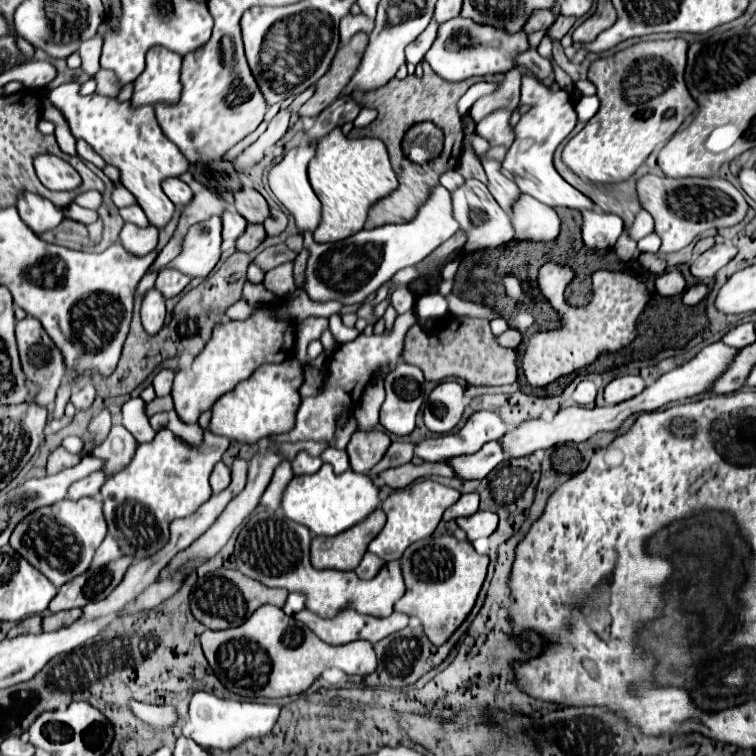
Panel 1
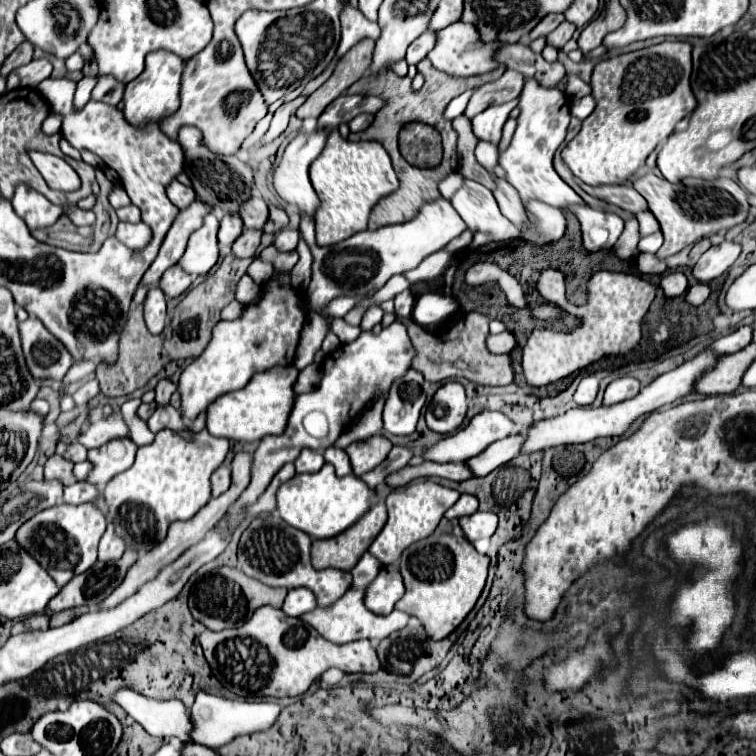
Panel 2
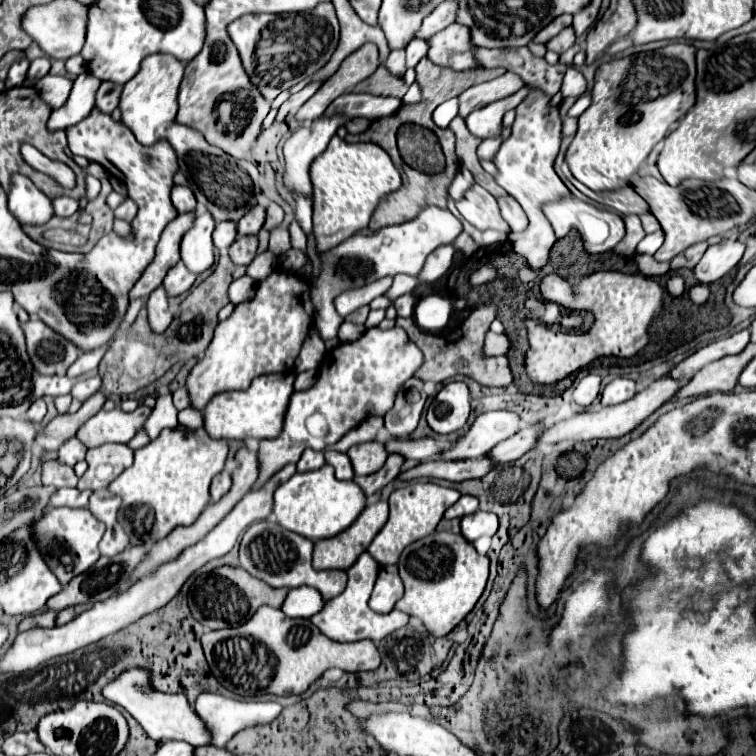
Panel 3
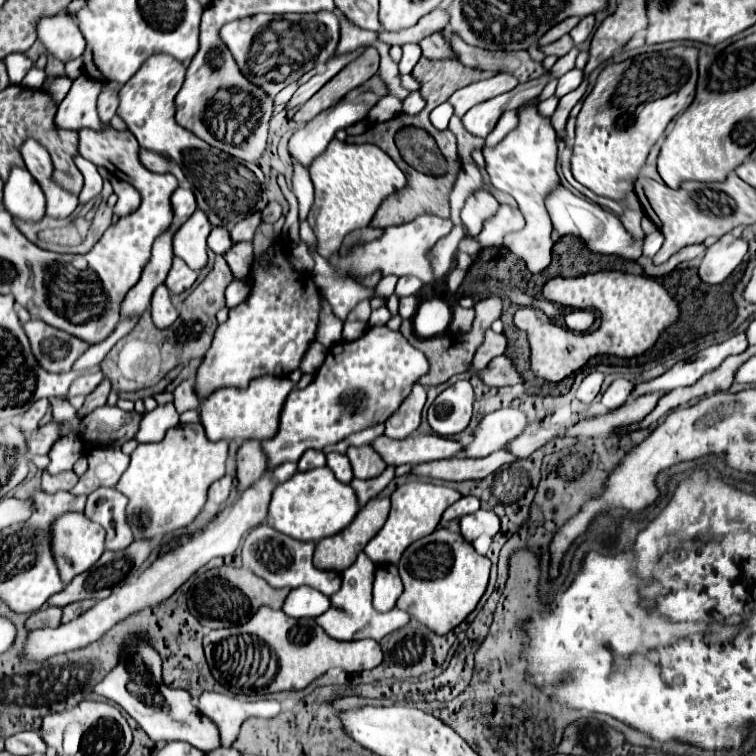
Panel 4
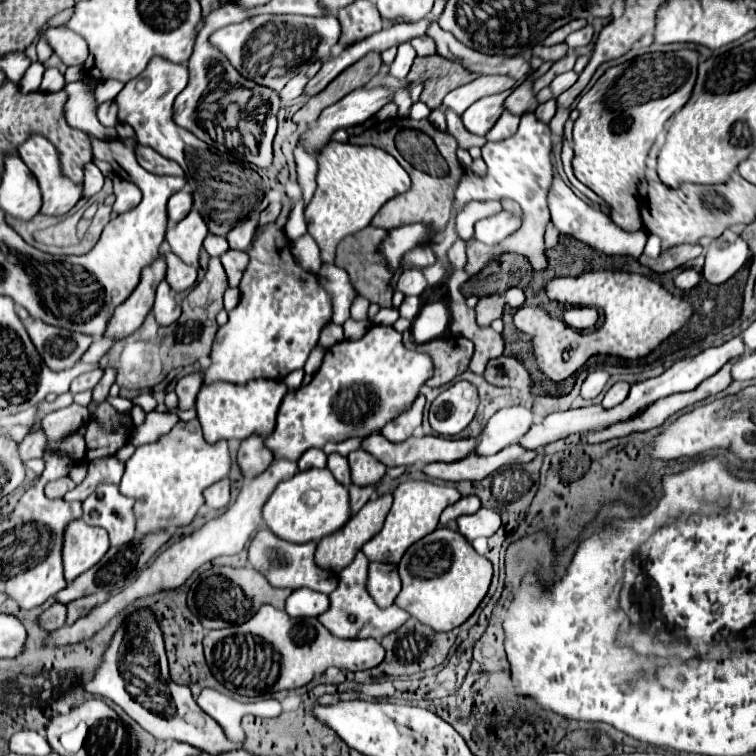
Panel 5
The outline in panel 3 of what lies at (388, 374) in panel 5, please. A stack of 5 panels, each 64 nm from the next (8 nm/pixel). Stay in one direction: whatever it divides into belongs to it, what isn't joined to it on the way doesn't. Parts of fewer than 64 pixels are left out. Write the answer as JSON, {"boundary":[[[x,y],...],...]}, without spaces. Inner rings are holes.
{"boundary":[[[398,326],[390,330],[370,328],[362,334],[362,338],[332,348],[320,366],[316,384],[308,390],[292,394],[280,436],[260,440],[260,476],[256,484],[264,484],[280,470],[280,466],[298,462],[306,448],[324,450],[326,446],[336,444],[344,434],[360,426],[364,420],[384,416],[388,410],[392,410],[392,402],[396,400],[396,394],[402,390],[404,382],[412,378],[424,364],[422,360],[422,352]]]}

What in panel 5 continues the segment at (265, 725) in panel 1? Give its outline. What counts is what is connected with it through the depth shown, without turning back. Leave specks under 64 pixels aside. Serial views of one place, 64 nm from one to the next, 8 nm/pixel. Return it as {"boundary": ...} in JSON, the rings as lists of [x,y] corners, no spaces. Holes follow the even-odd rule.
{"boundary":[[[212,688],[202,690],[196,702],[208,716],[212,716],[224,728],[226,736],[234,742],[240,740],[240,720],[244,714],[268,716],[268,718],[282,714],[282,706],[274,698],[260,700],[260,702],[238,702]]]}

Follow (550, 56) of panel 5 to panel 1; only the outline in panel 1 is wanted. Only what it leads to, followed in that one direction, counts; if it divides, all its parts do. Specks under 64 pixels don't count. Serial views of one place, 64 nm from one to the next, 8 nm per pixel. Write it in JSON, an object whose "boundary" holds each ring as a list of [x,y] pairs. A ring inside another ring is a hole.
{"boundary":[[[560,14],[560,16],[556,18],[556,22],[554,22],[554,26],[552,26],[546,34],[548,34],[552,40],[562,40],[562,38],[574,28],[574,22],[576,22],[574,18],[566,18],[566,16]]]}

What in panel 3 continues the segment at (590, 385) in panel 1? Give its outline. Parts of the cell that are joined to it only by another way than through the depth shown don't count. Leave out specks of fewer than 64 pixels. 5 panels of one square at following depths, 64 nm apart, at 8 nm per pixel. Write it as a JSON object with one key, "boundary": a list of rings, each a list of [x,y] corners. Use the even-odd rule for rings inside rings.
{"boundary":[[[588,374],[580,380],[580,384],[576,386],[574,390],[574,400],[580,404],[580,406],[590,406],[592,400],[598,396],[600,392],[600,376],[598,374]]]}

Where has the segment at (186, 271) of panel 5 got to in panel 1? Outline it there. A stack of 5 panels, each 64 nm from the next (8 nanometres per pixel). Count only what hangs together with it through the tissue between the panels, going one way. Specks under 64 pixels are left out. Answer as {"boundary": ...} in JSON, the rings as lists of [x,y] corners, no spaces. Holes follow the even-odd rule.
{"boundary":[[[164,268],[156,278],[156,288],[162,292],[164,298],[178,296],[188,284],[190,284],[190,278],[186,274],[180,274],[180,270],[174,270],[174,268]]]}

